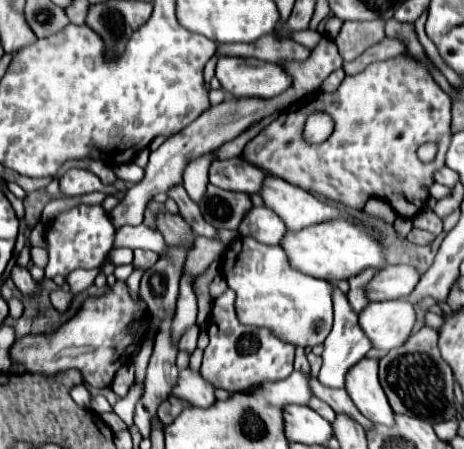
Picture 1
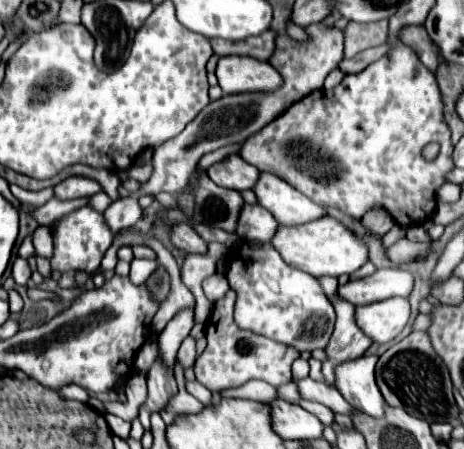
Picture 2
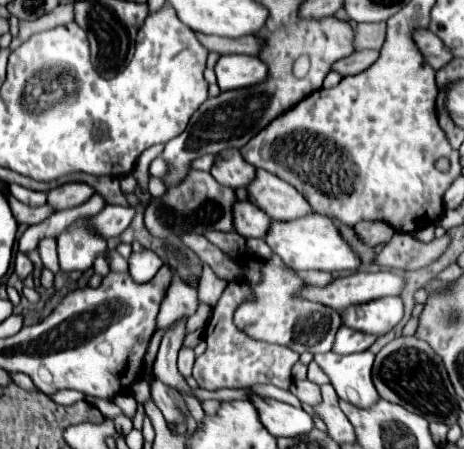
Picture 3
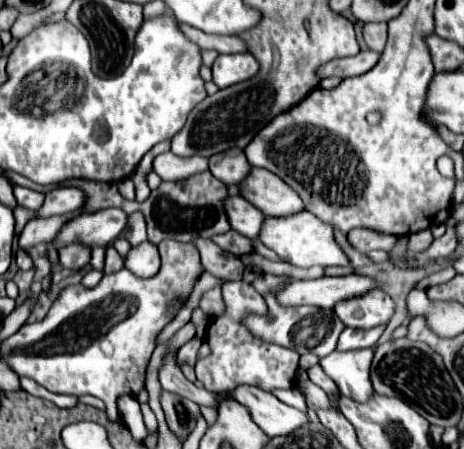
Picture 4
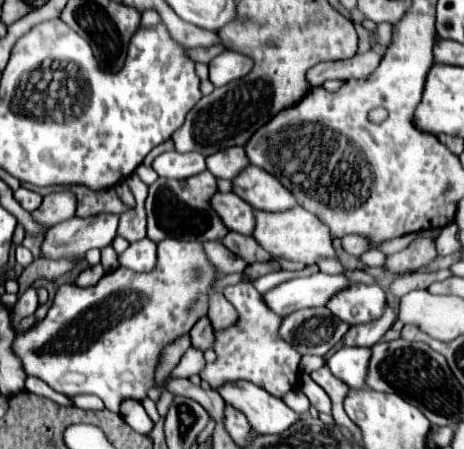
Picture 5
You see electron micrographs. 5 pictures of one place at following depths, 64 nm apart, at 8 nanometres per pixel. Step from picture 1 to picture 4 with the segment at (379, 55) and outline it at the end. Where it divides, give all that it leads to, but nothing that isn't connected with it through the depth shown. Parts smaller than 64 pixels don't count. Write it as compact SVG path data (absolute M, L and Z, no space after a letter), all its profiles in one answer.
M364 50L358 52L356 56L350 58L336 58L330 60L328 64L320 66L320 80L322 78L330 78L330 76L338 76L338 78L350 78L350 76L360 76L366 74L368 70L372 70L378 62L378 54L374 50Z

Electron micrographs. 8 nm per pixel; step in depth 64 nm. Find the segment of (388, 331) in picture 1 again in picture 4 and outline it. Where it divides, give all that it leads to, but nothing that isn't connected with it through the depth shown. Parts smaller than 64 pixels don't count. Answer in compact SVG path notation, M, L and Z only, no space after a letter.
M382 290L370 292L370 296L354 296L334 308L336 316L350 328L374 328L390 322L394 314L394 302Z

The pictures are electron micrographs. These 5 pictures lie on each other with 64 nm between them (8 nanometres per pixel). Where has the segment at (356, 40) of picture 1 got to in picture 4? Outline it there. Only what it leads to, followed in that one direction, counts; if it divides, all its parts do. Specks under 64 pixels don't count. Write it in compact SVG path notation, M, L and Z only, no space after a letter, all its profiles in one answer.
M382 22L366 24L364 26L364 40L366 40L370 50L382 52L384 46L386 46L386 40L388 40L388 26L382 24Z

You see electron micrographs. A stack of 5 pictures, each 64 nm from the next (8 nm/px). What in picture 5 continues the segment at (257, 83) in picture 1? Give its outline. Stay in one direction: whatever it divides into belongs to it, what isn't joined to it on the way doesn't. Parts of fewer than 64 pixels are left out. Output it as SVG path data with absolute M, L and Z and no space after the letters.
M224 50L208 64L208 78L214 86L224 86L232 80L246 76L252 68L252 60L244 54Z

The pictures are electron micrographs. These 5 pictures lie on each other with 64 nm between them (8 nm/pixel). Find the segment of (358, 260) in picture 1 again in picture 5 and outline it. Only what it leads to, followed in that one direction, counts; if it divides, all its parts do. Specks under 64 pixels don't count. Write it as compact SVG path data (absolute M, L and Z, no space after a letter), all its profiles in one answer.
M300 206L290 208L288 212L258 212L256 210L256 228L254 228L252 236L266 252L270 252L276 258L304 262L308 266L316 264L316 260L320 256L336 258L328 226L324 226L316 216L312 216L308 210L304 210Z

